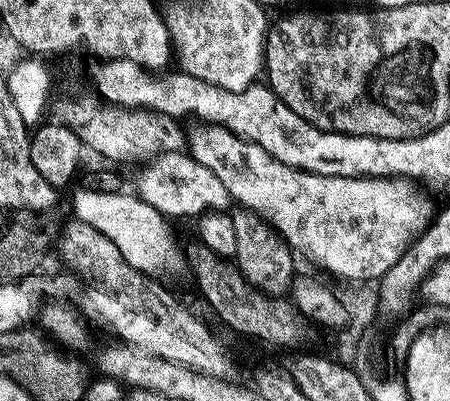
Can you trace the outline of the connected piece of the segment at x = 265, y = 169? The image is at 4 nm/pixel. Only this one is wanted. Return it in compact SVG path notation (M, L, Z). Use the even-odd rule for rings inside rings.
M197 125L193 132L190 133L189 139L187 135L187 151L192 155L195 162L206 166L226 186L230 196L234 200L237 199L242 208L250 209L258 213L266 213L269 211L273 217L272 224L276 227L278 234L285 240L290 248L298 249L302 246L313 258L318 261L329 271L335 275L345 277L347 279L355 279L354 281L375 281L381 278L406 252L407 248L413 241L422 235L430 223L425 220L425 207L413 207L413 199L409 199L409 207L397 207L397 199L385 199L385 187L393 187L393 191L397 191L397 183L362 183L360 179L348 179L347 177L331 177L330 175L312 175L310 171L301 171L298 167L288 167L279 161L275 161L268 153L257 143L250 142L244 135L238 134L225 125Z

